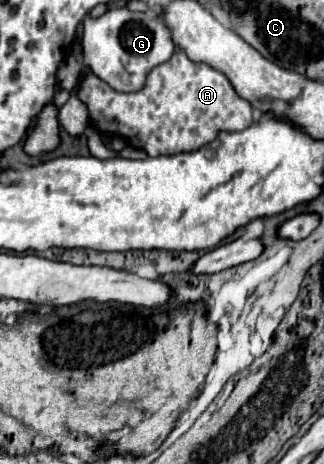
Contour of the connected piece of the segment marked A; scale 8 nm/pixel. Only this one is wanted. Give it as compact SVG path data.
M177 50L171 60L153 68L145 88L131 94L115 92L91 70L85 72L87 76L81 80L77 96L89 108L91 124L99 132L127 138L129 146L141 148L149 156L193 152L215 140L223 130L237 132L253 124L251 104L237 96L225 74L201 62L189 62L183 50Z

